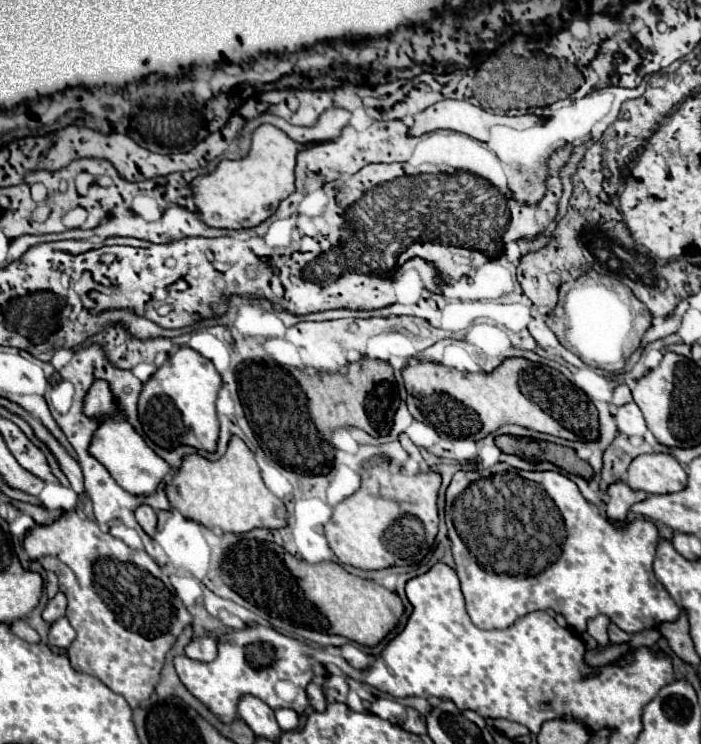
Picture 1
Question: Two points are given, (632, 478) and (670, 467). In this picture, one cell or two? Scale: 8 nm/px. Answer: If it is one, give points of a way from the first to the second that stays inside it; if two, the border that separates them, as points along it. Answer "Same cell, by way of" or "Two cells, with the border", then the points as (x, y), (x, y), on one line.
Same cell, by way of (666, 477)

